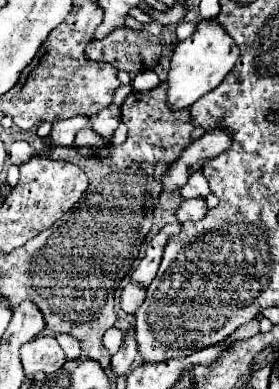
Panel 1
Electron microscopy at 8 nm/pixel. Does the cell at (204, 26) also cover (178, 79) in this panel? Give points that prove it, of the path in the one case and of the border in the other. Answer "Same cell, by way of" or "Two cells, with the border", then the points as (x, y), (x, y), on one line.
Same cell, by way of (190, 57)

